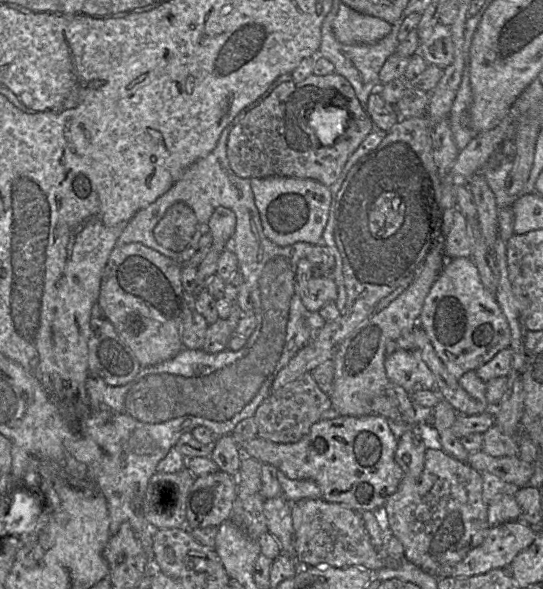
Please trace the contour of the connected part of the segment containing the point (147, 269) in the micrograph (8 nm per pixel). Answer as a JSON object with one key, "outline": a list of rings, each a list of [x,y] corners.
{"outline":[[[138,242],[115,247],[105,268],[97,301],[121,339],[134,352],[143,367],[153,366],[177,356],[183,349],[182,328],[186,291],[182,284],[182,265]]]}

